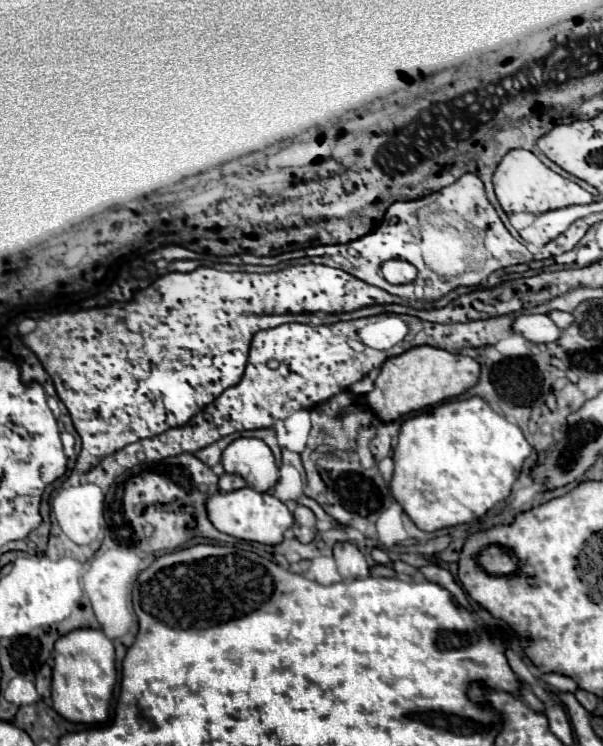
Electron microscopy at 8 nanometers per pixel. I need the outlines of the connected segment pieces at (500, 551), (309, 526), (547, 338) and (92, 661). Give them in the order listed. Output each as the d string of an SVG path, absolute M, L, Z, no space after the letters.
M487 548L481 552L479 562L487 572L515 572L515 556L505 548Z
M297 506L295 512L295 524L293 524L293 532L297 536L299 542L311 542L315 538L315 516L307 506Z
M523 314L515 320L513 330L535 344L555 342L561 336L561 328L547 314Z
M79 628L55 642L53 666L53 708L69 722L101 724L109 718L109 700L117 684L113 642L93 628Z

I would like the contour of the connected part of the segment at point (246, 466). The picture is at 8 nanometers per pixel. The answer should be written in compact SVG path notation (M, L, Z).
M237 438L221 456L227 474L241 476L257 492L267 492L277 484L277 464L273 452L259 438Z

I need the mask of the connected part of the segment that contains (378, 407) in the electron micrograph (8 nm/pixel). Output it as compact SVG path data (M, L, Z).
M415 346L399 356L387 358L375 380L375 390L363 396L367 404L383 422L393 422L409 412L435 406L443 400L461 396L479 380L481 366L475 358L463 354L451 354L435 346Z

